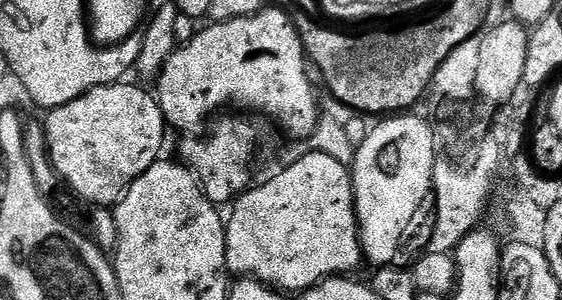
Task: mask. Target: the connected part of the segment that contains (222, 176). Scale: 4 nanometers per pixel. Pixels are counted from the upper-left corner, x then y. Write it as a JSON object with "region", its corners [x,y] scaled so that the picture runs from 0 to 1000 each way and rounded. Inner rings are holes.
{"region":[[[422,380],[400,383],[386,393],[395,400],[381,397],[370,417],[374,427],[367,453],[352,467],[329,467],[322,480],[320,530],[327,557],[349,587],[365,663],[381,687],[406,683],[445,623],[443,583],[450,573],[450,517],[457,507],[457,427],[443,403],[448,397]]]}

